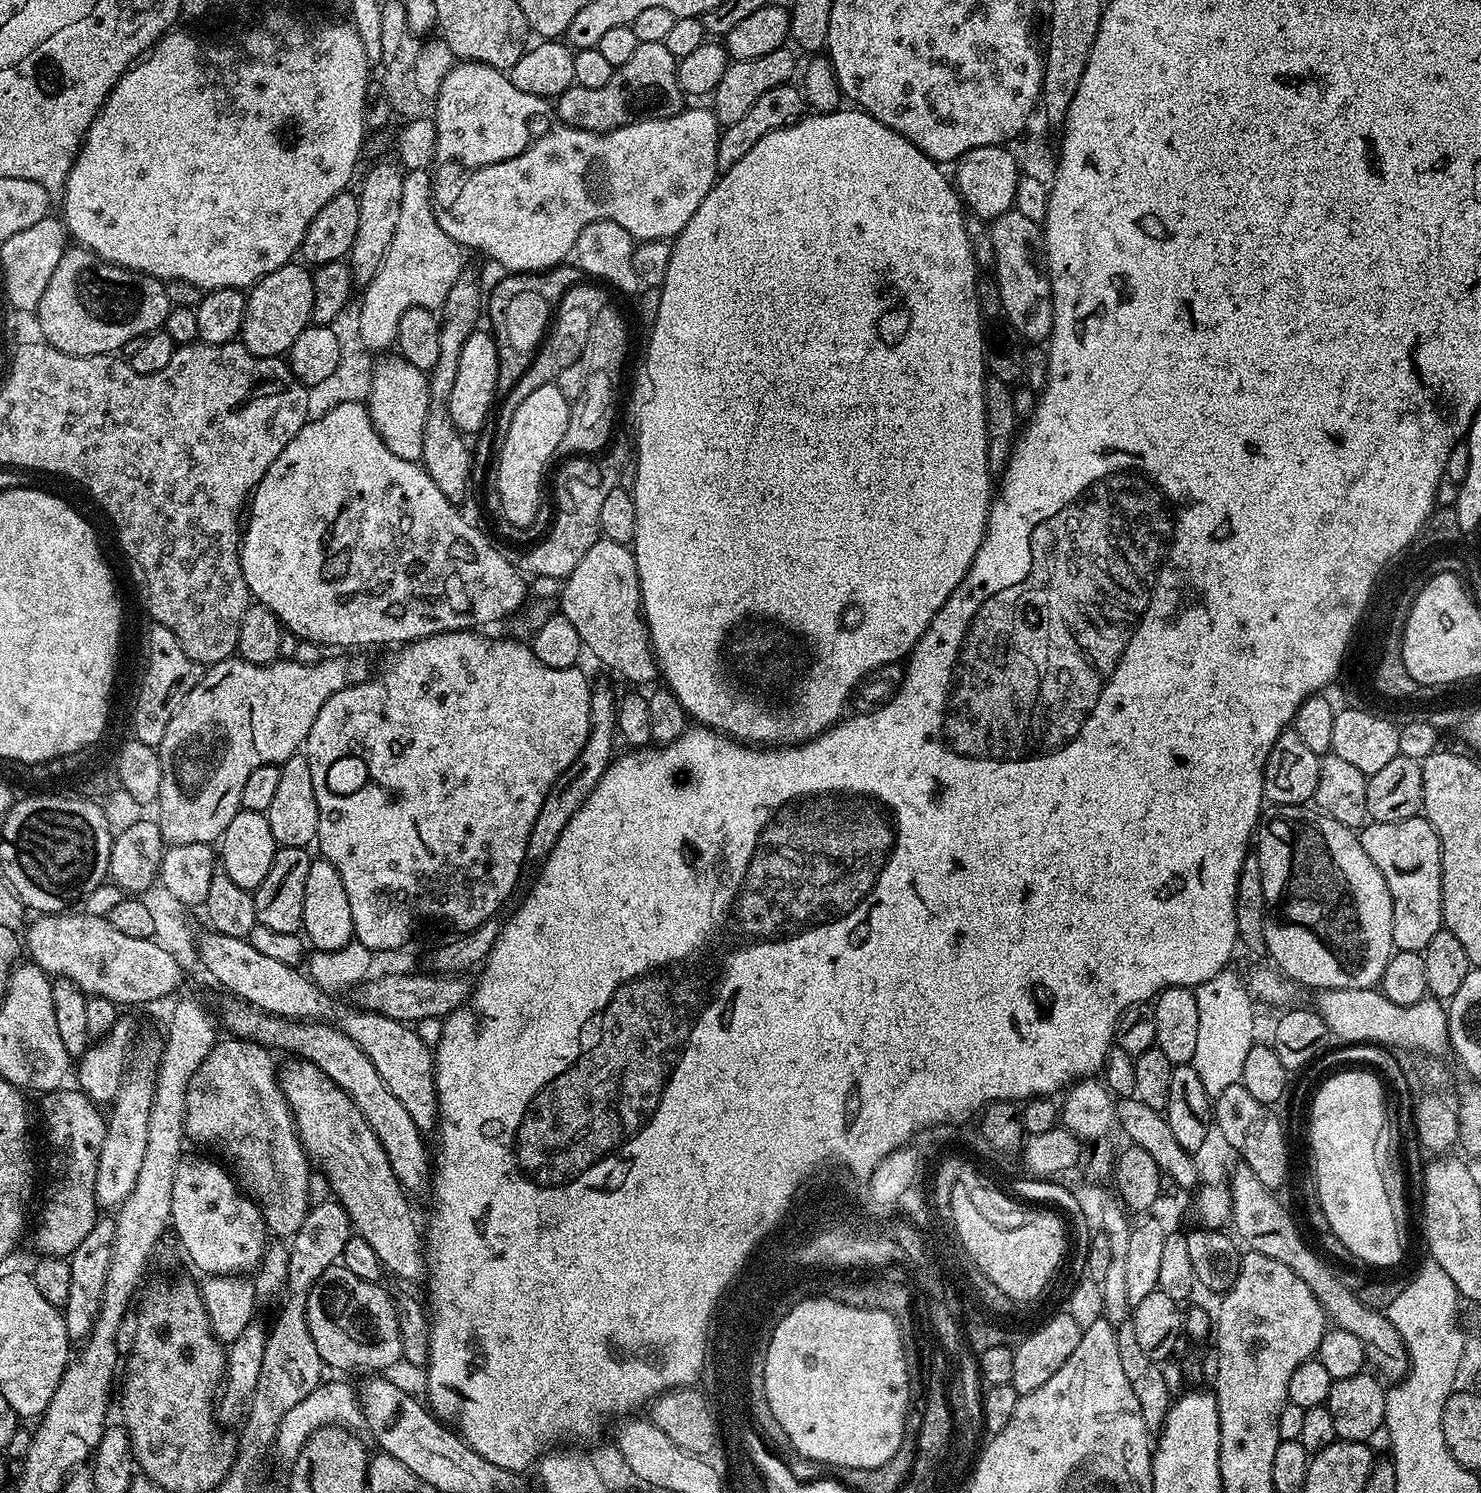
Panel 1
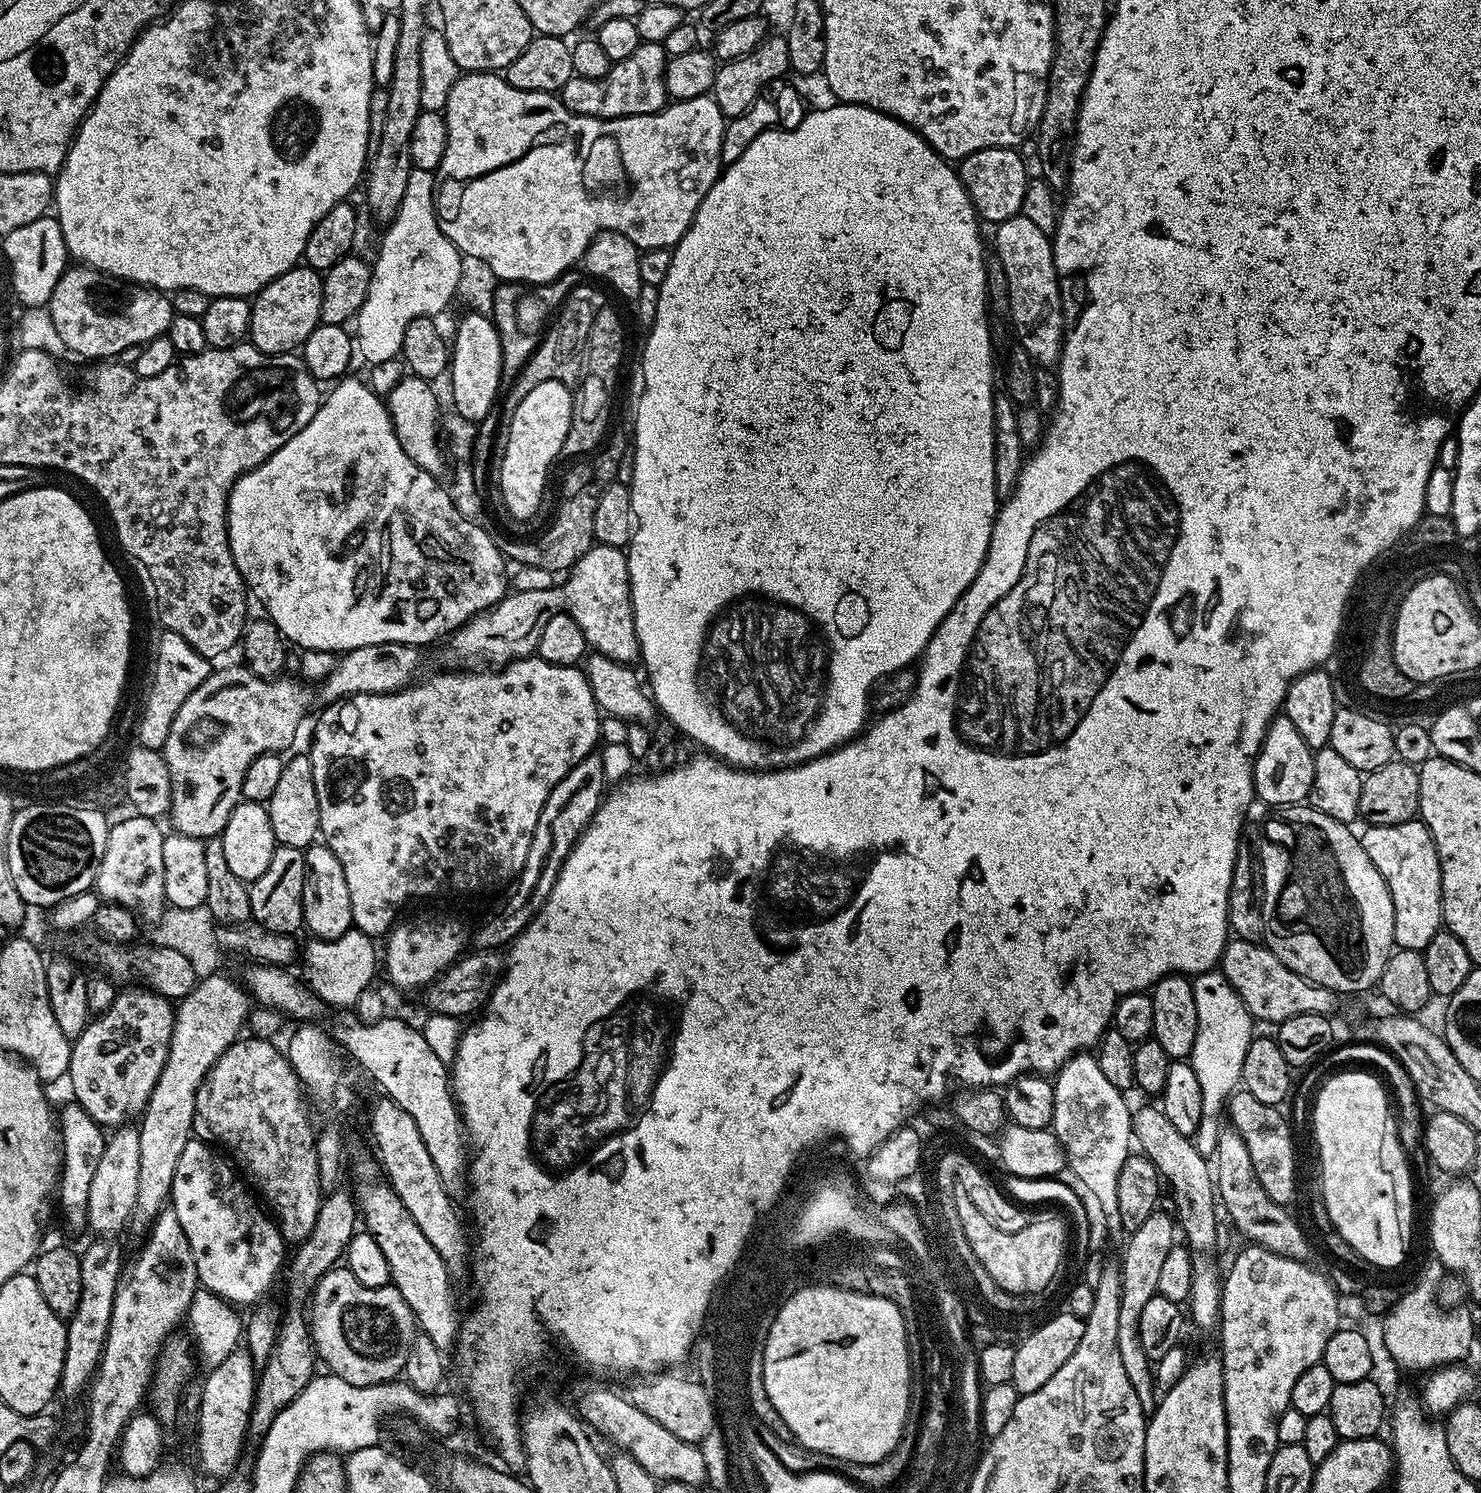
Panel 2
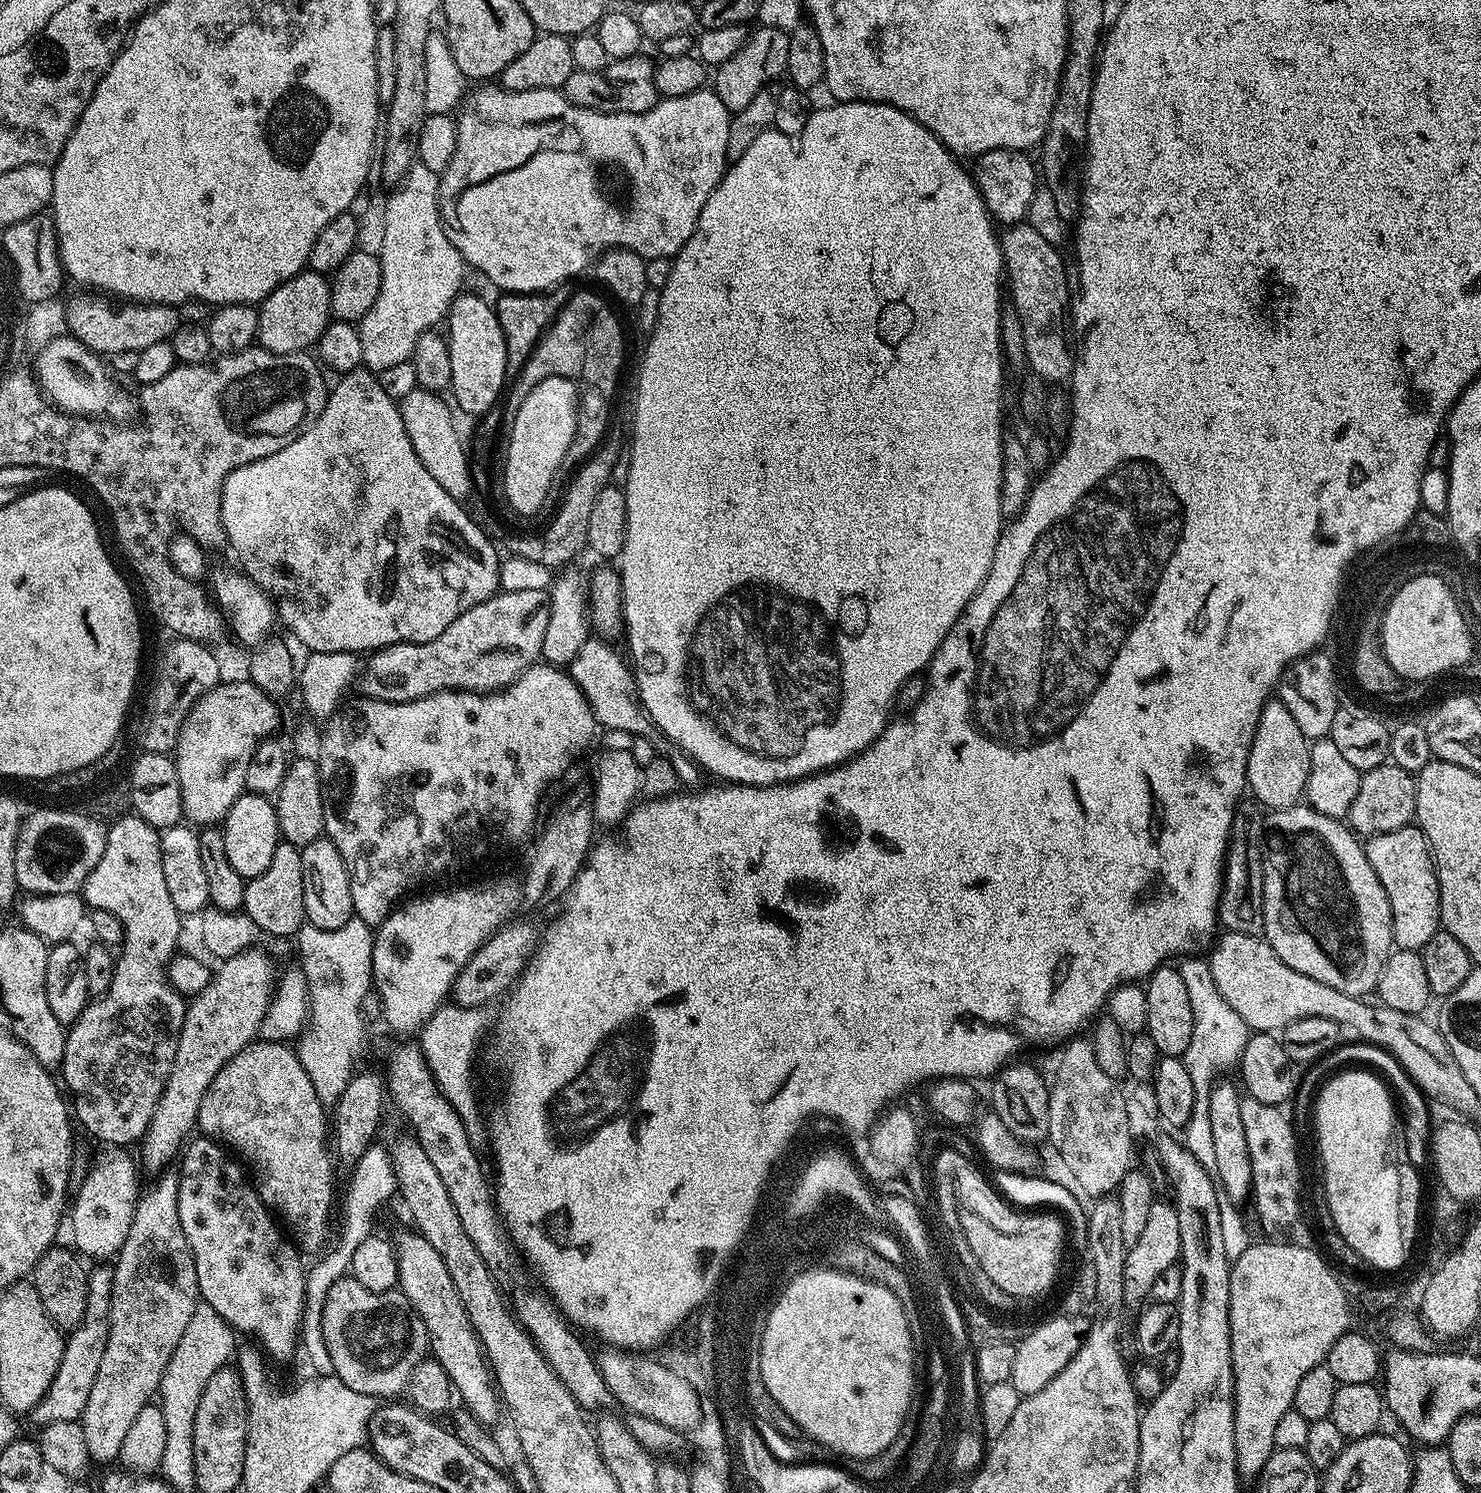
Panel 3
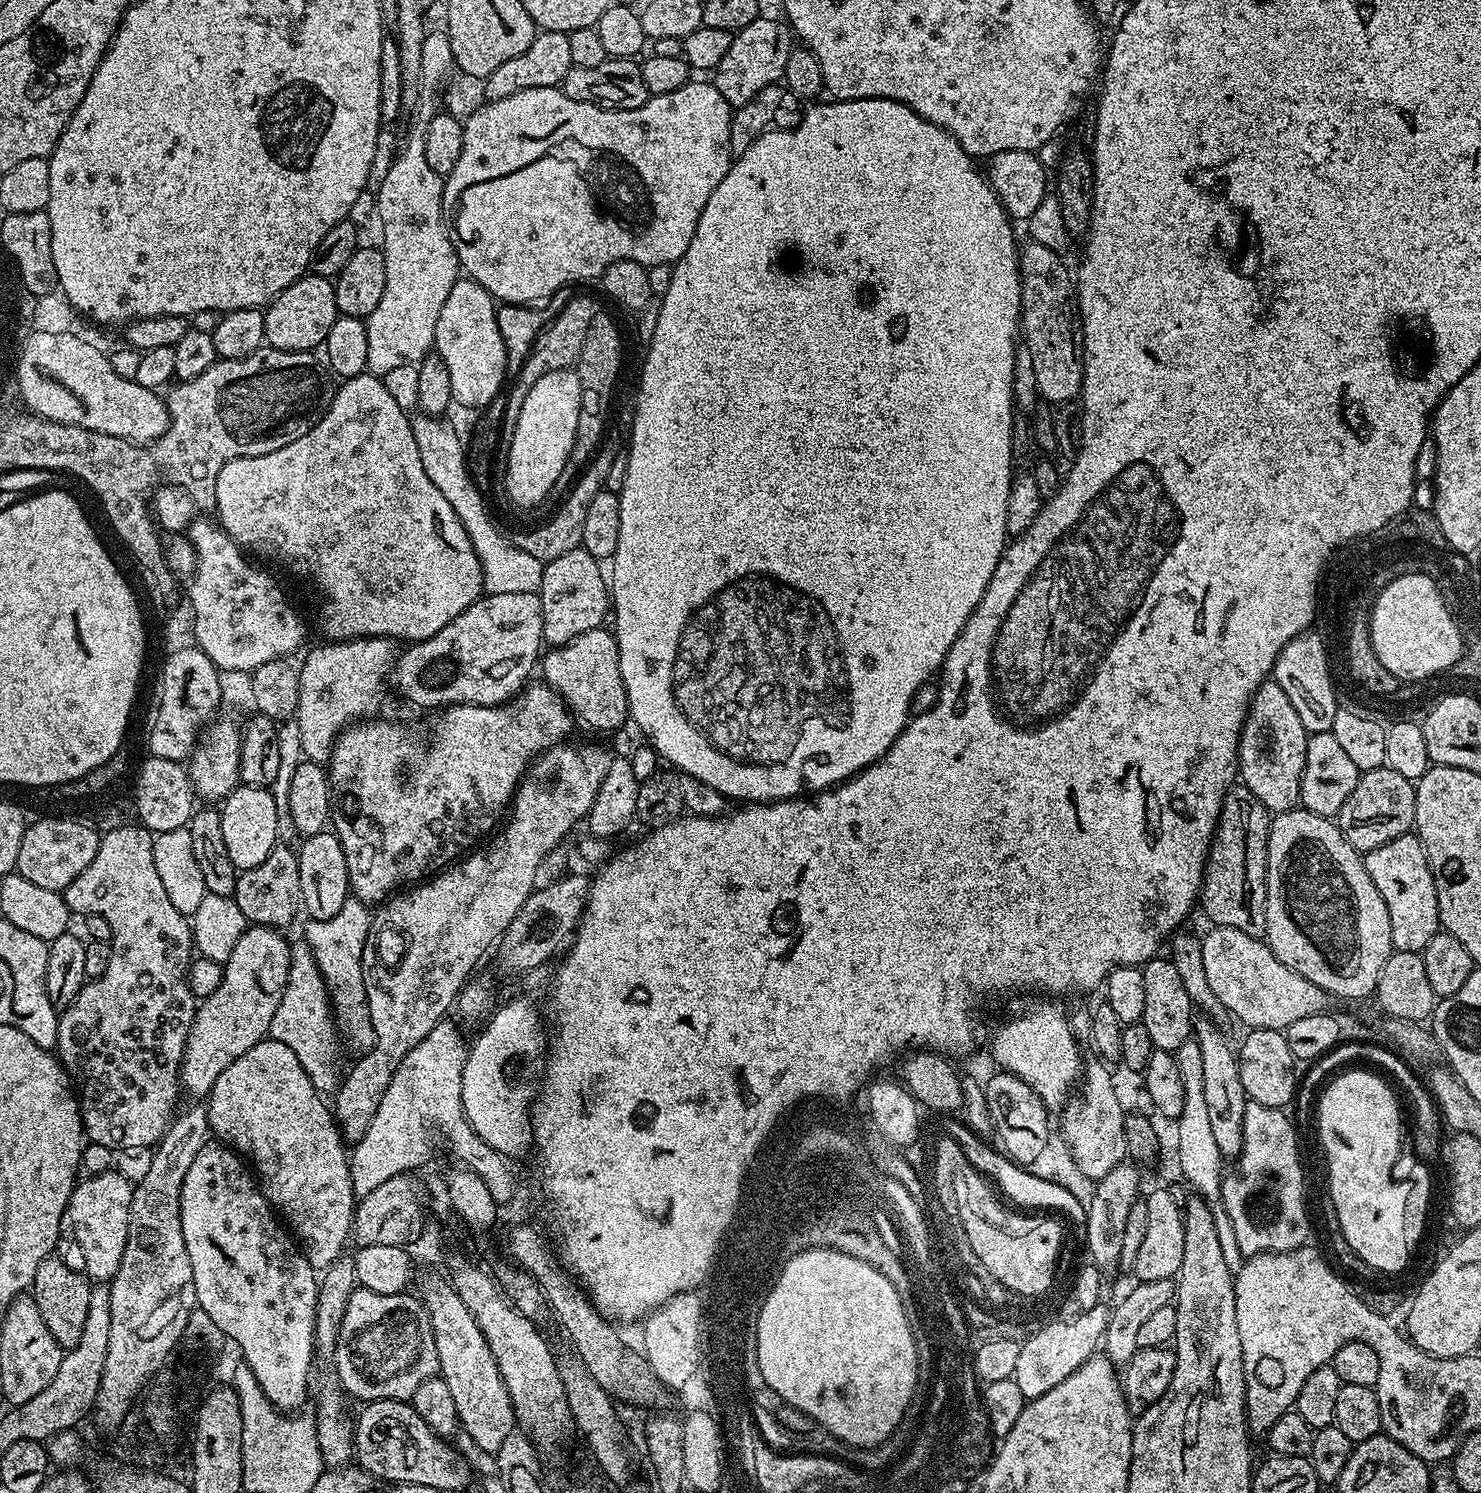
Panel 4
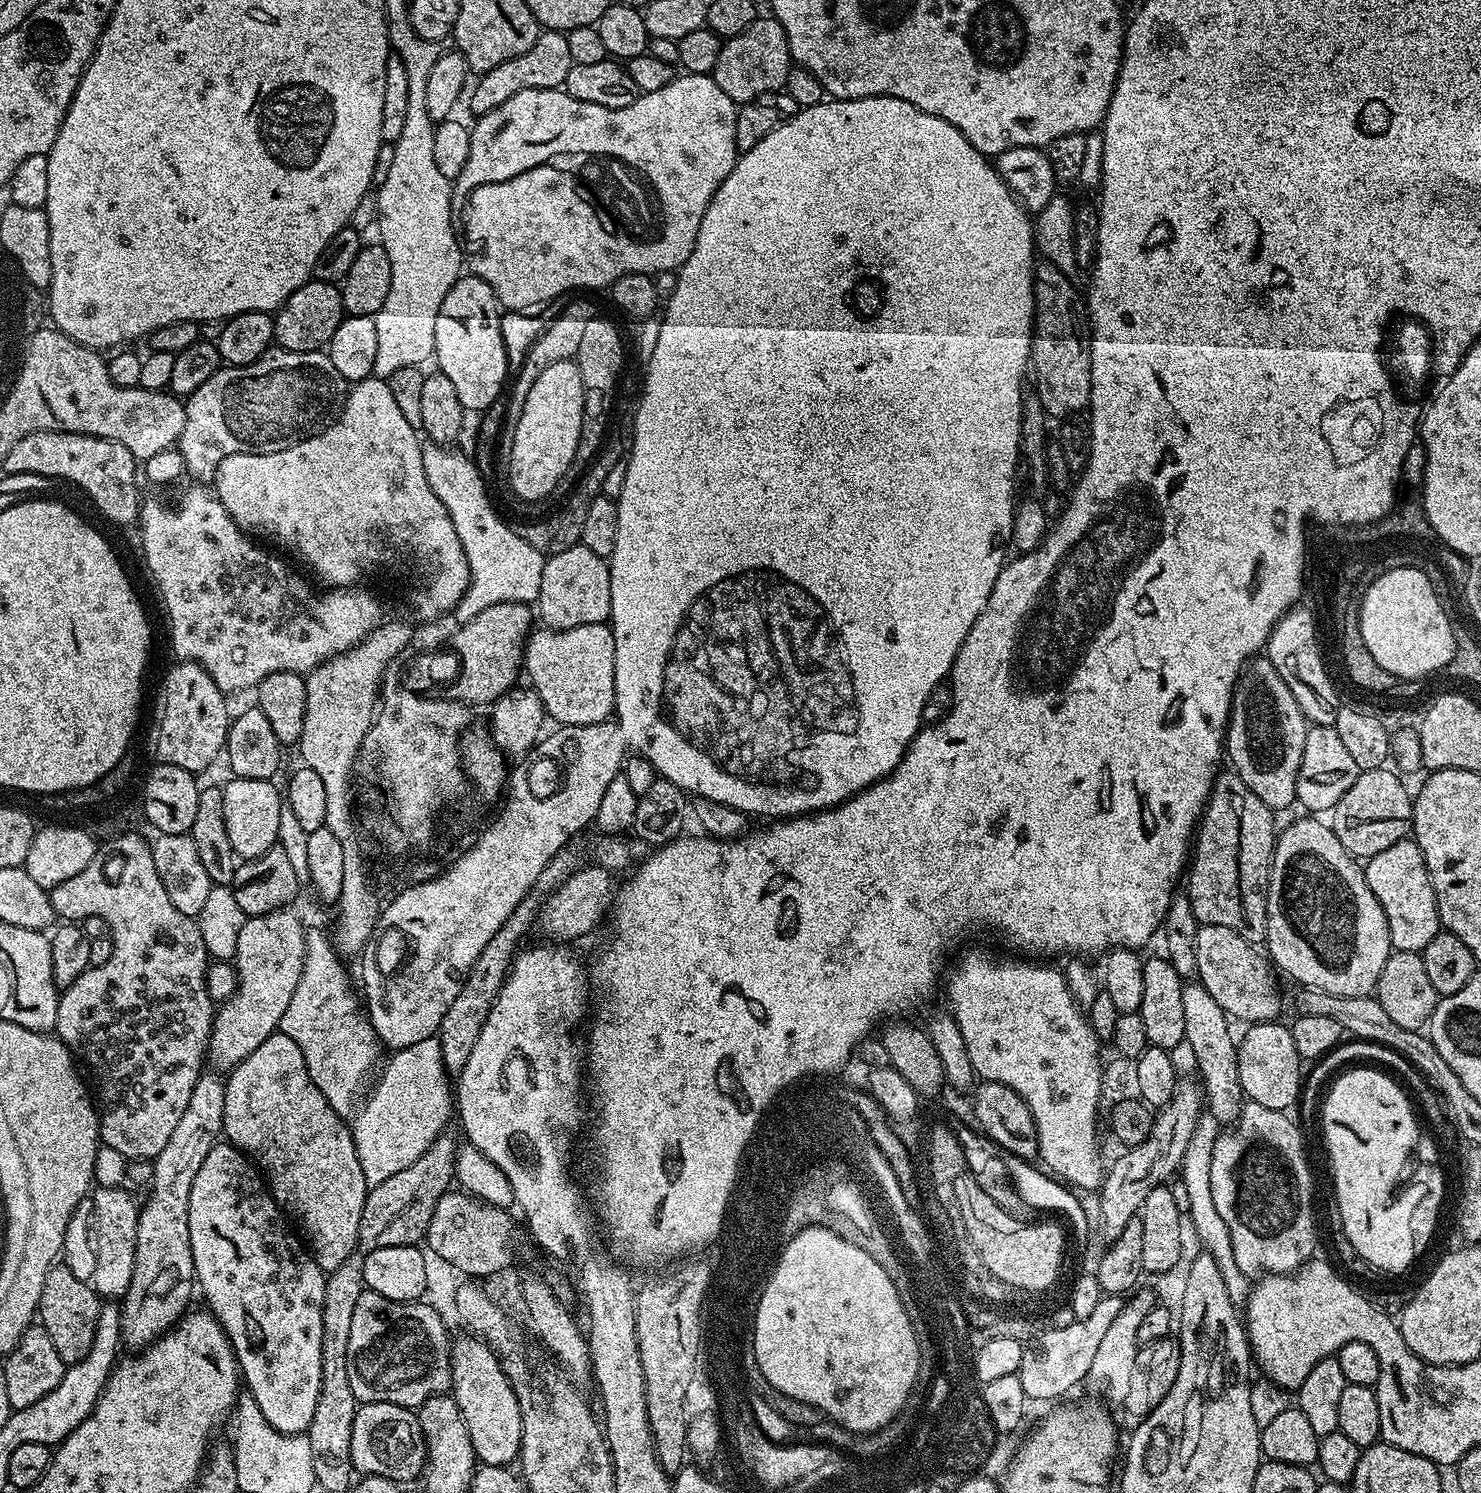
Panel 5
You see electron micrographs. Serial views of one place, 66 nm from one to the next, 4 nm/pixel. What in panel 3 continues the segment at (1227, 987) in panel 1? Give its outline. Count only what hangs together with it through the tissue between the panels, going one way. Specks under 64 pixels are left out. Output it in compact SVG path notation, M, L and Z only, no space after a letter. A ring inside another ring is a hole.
M1192 954L1181 959L1178 967L1190 997L1190 1010L1194 1010L1194 1034L1182 1059L1190 1074L1190 1082L1194 1084L1196 1095L1188 1123L1182 1129L1182 1135L1184 1135L1182 1143L1204 1169L1212 1174L1215 1173L1216 1167L1214 1166L1214 1141L1210 1131L1210 1090L1218 1077L1227 1073L1224 1072L1227 1068L1235 1069L1239 1065L1240 1055L1248 1041L1250 1029L1246 1026L1246 1022L1242 1022L1242 1018L1238 1018L1234 1006L1230 1006L1230 1002L1222 998L1222 990L1218 990L1214 976L1210 974L1207 959L1199 960L1196 954Z

